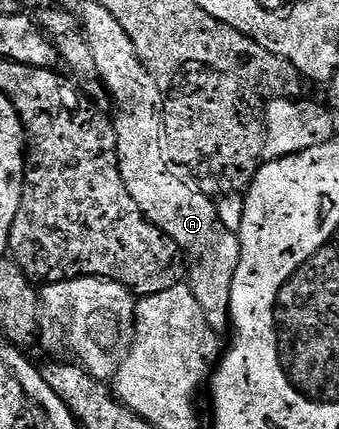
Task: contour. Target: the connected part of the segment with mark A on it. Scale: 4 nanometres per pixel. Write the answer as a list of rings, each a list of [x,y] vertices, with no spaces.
[[[109,22],[106,25],[98,25],[94,28],[96,40],[92,38],[85,39],[86,54],[85,59],[94,60],[96,70],[99,76],[104,79],[110,94],[110,128],[114,147],[116,149],[116,166],[119,168],[120,178],[123,180],[123,186],[141,214],[152,226],[158,227],[163,232],[164,237],[168,239],[171,245],[175,246],[177,251],[188,250],[194,258],[200,256],[200,266],[204,264],[202,270],[190,272],[190,268],[182,268],[186,275],[186,284],[194,296],[198,296],[198,305],[202,308],[202,313],[206,315],[206,324],[210,324],[213,332],[220,330],[227,331],[230,326],[230,315],[228,313],[228,304],[230,302],[230,288],[232,287],[232,274],[236,270],[236,264],[240,259],[240,239],[235,233],[232,234],[224,227],[224,222],[220,219],[220,214],[216,211],[217,204],[211,197],[200,194],[195,187],[188,183],[178,180],[178,178],[163,172],[163,166],[160,161],[160,145],[158,145],[159,109],[164,104],[164,90],[161,81],[153,77],[147,68],[142,64],[140,57],[137,56],[137,50],[133,42],[126,36],[125,30],[121,25],[115,22]]]

